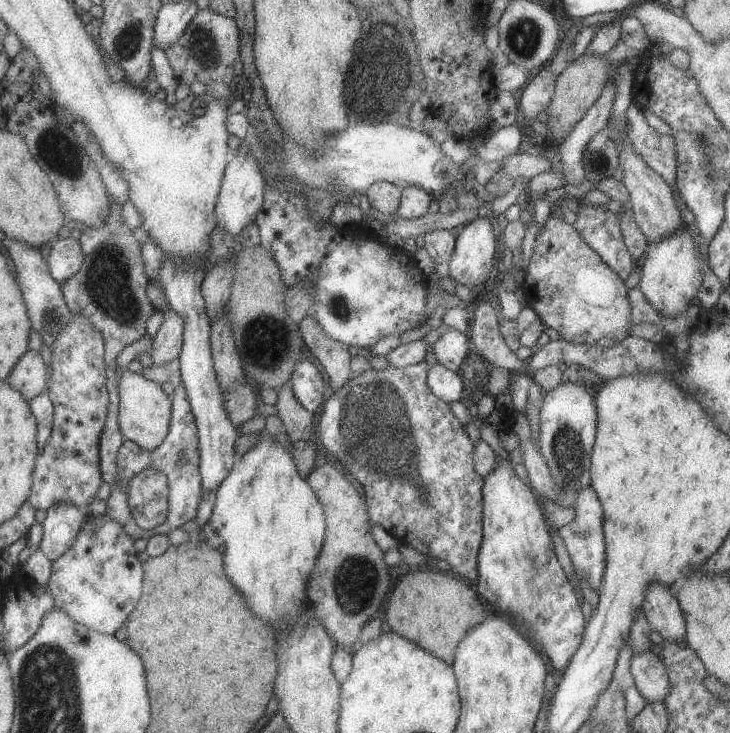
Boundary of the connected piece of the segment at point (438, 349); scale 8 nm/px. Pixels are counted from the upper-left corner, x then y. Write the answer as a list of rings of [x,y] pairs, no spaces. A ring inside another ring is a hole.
[[[450,329],[432,347],[437,362],[451,371],[460,372],[471,349],[469,335]]]

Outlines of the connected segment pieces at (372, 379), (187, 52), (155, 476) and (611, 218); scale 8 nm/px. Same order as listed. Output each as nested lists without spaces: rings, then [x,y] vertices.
[[[424,360],[412,366],[389,366],[385,369],[378,370],[369,369],[359,375],[353,375],[346,381],[346,384],[336,389],[326,401],[324,405],[325,410],[322,413],[320,422],[318,422],[316,443],[322,455],[332,454],[334,458],[338,458],[338,462],[336,463],[339,467],[343,471],[346,470],[350,476],[354,476],[360,482],[360,486],[364,488],[364,494],[366,495],[365,503],[371,524],[380,525],[386,532],[395,536],[400,544],[418,549],[418,552],[427,558],[446,560],[453,568],[449,572],[454,572],[457,576],[473,584],[478,578],[477,560],[479,550],[481,549],[481,542],[483,541],[483,486],[485,480],[476,472],[473,459],[475,446],[472,445],[466,433],[465,426],[462,426],[462,423],[454,416],[451,406],[432,392],[432,389],[427,383],[428,372],[429,366]]]
[[[209,7],[198,10],[182,36],[164,53],[176,72],[176,76],[188,84],[201,82],[204,85],[222,80],[233,86],[236,82],[233,65],[241,59],[241,33],[234,19],[224,17]]]
[[[156,469],[140,471],[129,481],[129,507],[141,529],[148,531],[166,520],[169,513],[168,481],[166,475]]]
[[[581,200],[580,213],[574,224],[578,234],[625,281],[632,272],[633,258],[628,252],[620,228],[618,214],[611,214],[604,206]]]

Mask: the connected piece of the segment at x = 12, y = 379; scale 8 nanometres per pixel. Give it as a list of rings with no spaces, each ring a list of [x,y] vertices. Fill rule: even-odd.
[[[29,348],[20,357],[6,381],[28,402],[46,391],[46,380],[46,364],[39,352]]]

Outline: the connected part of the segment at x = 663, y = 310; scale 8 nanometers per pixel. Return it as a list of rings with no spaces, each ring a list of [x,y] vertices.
[[[687,224],[659,243],[648,245],[640,265],[639,288],[654,310],[660,312],[664,318],[687,314],[692,298],[698,296],[703,270],[709,267],[707,260],[699,255],[693,236],[688,232]]]

